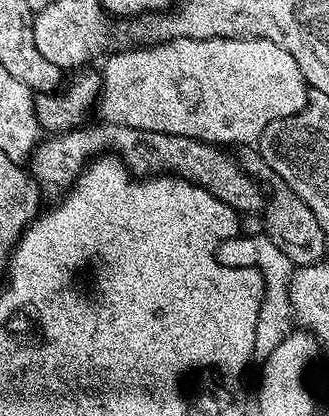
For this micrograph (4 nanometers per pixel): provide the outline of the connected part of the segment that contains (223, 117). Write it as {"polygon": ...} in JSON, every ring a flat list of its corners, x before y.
{"polygon":[[175,38,133,47,137,48,130,52,114,51,104,57,105,73,99,76,100,119,104,123,186,136,218,146,253,146,271,122,303,110,309,100,311,89,303,78,303,70,299,70,299,62,295,62,283,46,267,42,267,38]]}

